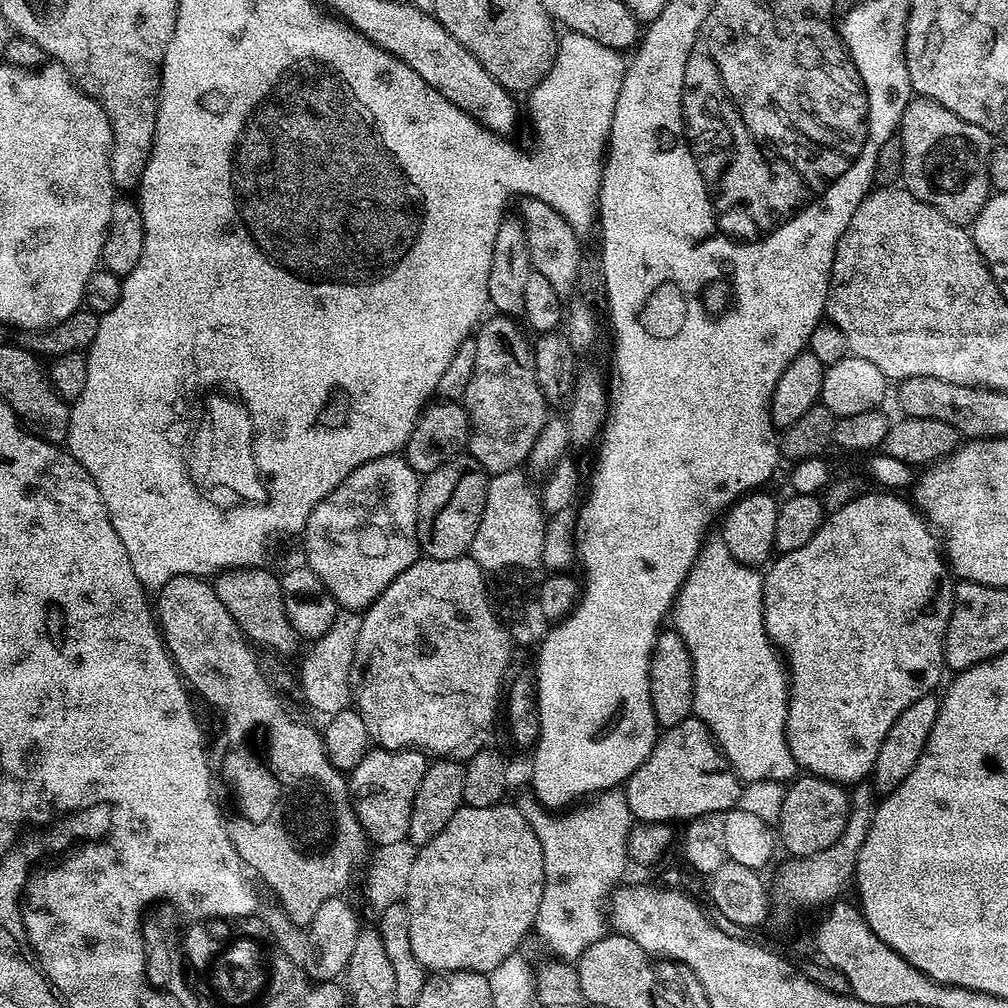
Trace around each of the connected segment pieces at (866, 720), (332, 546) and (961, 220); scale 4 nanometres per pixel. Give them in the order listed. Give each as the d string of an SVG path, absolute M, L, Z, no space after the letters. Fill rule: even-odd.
M888 490L872 491L876 492L865 491L850 502L846 502L846 506L842 506L842 510L827 513L824 523L820 525L814 538L810 538L810 542L806 542L806 546L798 546L798 550L790 550L777 555L767 565L768 572L763 573L766 630L786 659L786 667L790 673L788 717L786 718L786 738L790 746L790 754L794 754L797 765L805 773L821 776L824 780L833 780L836 784L845 786L855 785L857 782L871 777L872 770L876 766L878 750L882 746L890 726L894 726L898 714L902 714L902 710L906 710L906 706L918 702L918 698L937 691L940 675L946 672L944 635L950 622L954 595L953 573L942 555L941 541L938 539L937 533L930 527L929 521L911 503L908 505L900 497L903 495L893 494Z
M403 455L383 456L358 466L358 470L351 472L330 495L314 506L302 533L304 556L308 559L305 561L341 609L363 610L373 604L386 586L421 555L420 545L416 543L420 482L421 477Z
M913 98L908 101L902 114L898 134L904 147L903 187L913 192L922 202L934 206L934 210L941 212L950 222L961 226L971 225L977 214L984 209L984 203L988 201L990 195L988 162L992 159L994 151L993 133L987 132L982 126L974 126L958 118L958 114L946 110L946 106L938 102Z

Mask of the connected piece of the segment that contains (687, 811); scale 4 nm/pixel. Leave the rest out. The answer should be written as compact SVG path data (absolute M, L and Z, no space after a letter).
M689 718L659 733L646 762L634 770L622 791L637 821L668 824L674 820L689 822L710 811L737 807L742 800L742 781L717 748L708 727Z

